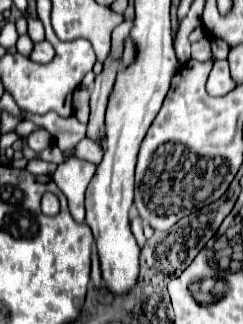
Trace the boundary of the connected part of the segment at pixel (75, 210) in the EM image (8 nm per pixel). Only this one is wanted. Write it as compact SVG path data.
M67 151L65 155L69 155L69 159L57 167L55 183L63 191L63 195L69 199L69 211L73 219L77 223L83 223L85 221L85 207L83 207L85 189L91 177L95 175L95 165L71 157L73 151Z

